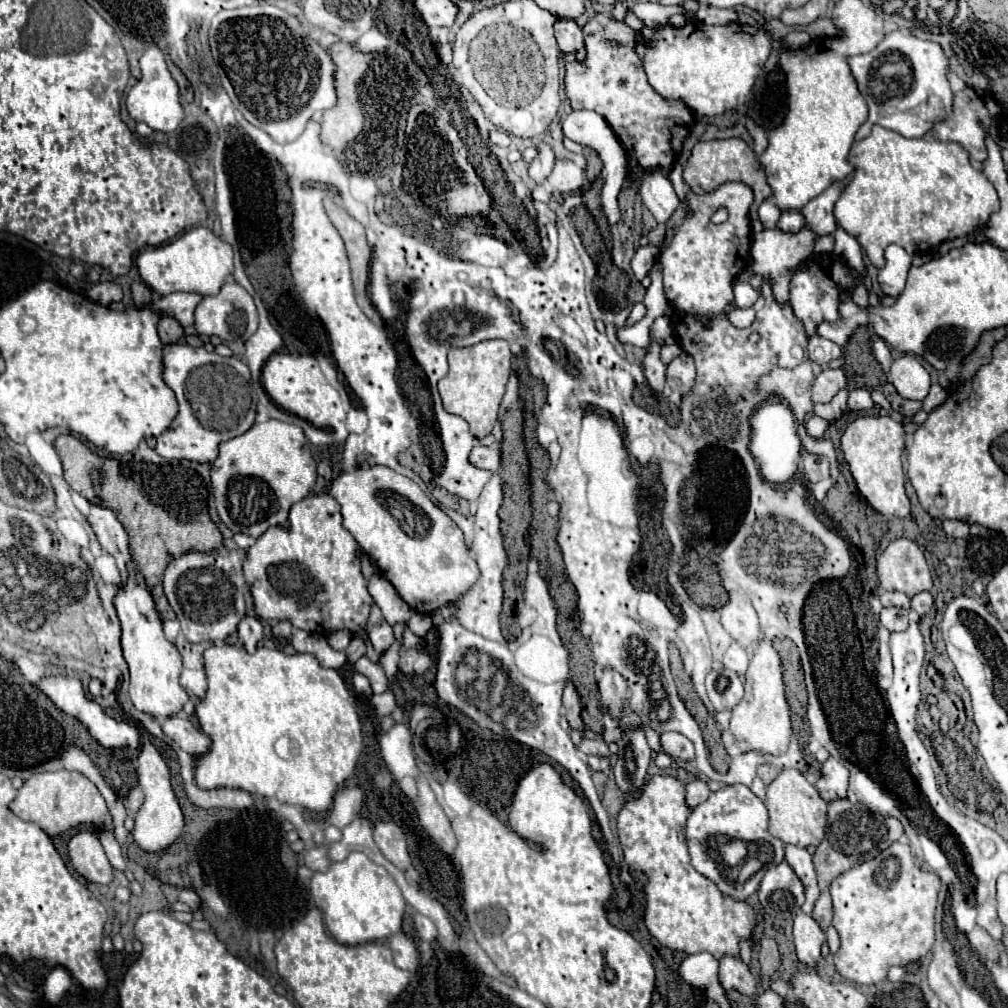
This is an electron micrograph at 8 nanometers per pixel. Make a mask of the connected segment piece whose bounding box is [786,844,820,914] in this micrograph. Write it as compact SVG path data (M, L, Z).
M786 846L786 862L794 868L794 872L798 874L798 878L802 880L804 888L806 888L806 902L802 906L802 911L809 914L814 902L818 900L820 896L820 890L818 890L818 880L816 880L816 870L814 870L814 864L812 864L812 856L806 848L800 848L800 846Z

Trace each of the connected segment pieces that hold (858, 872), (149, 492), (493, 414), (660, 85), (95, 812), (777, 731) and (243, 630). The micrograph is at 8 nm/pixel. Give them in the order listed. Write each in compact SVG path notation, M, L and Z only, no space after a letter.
M894 842L890 848L880 852L876 858L840 874L830 884L834 902L834 928L840 934L842 946L834 954L836 970L858 984L876 984L886 978L890 966L908 966L918 958L926 956L934 946L934 912L940 890L940 878L934 872L926 872L916 866L910 844Z
M60 434L54 446L60 454L64 478L70 488L80 492L86 500L110 508L122 522L130 538L132 558L148 584L162 620L176 618L162 592L162 574L166 566L172 558L186 552L212 552L222 546L222 534L208 514L208 486L204 484L204 478L184 464L158 468L158 464L134 462L134 472L122 472L122 464L116 458L98 456L72 434Z
M484 340L466 348L450 348L448 364L450 372L438 382L438 392L442 396L444 410L462 416L470 424L470 432L476 438L488 436L498 420L498 408L512 370L512 352L508 342Z
M688 20L682 28L644 26L636 32L634 50L656 94L686 104L698 116L718 116L746 102L770 56L772 42L766 30L754 30L754 34L748 30L742 24L706 26L698 20Z
M58 770L58 772L40 772L30 776L24 782L24 786L18 790L18 796L10 804L10 808L22 820L40 824L48 836L56 836L78 824L94 824L98 828L104 826L104 830L114 830L112 814L108 812L108 806L100 790L80 772Z
M770 638L762 640L754 660L750 662L746 676L744 676L744 688L746 694L740 700L740 704L734 708L730 730L736 738L748 740L748 744L754 750L768 752L768 754L784 754L792 736L790 728L790 708L784 696L784 680L782 680L782 662L780 654L774 648L774 642Z
M244 616L238 624L238 640L244 644L248 652L254 652L258 642L262 640L262 624L256 616Z

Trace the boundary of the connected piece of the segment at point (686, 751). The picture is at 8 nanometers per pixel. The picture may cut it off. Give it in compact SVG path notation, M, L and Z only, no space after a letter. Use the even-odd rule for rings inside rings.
M666 732L660 736L660 744L662 744L662 750L666 754L670 754L672 758L680 758L680 760L692 760L694 758L694 746L684 734Z

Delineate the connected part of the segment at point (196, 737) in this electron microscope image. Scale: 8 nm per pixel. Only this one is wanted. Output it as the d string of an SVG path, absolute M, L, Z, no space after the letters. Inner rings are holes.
M178 714L174 718L164 718L162 730L168 738L172 738L182 750L186 750L192 756L204 754L210 746L210 738L198 728L194 728L194 724L188 718L182 718Z

